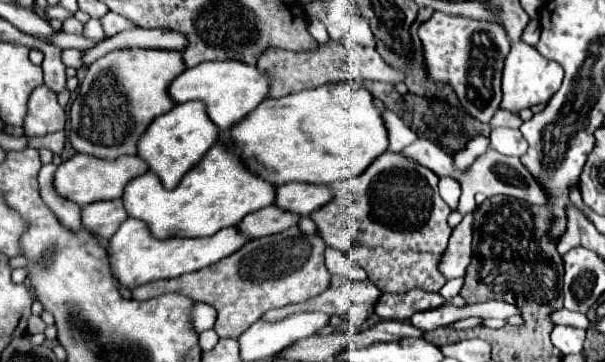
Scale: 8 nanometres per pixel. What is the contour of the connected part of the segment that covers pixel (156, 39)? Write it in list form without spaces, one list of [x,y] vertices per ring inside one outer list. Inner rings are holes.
[[[134,28],[128,32],[120,32],[112,38],[106,38],[104,42],[96,44],[94,48],[84,50],[82,62],[88,66],[100,56],[118,50],[118,48],[164,48],[164,50],[182,50],[188,46],[188,40],[174,30],[166,28],[156,28],[156,30],[144,30],[144,28]]]

